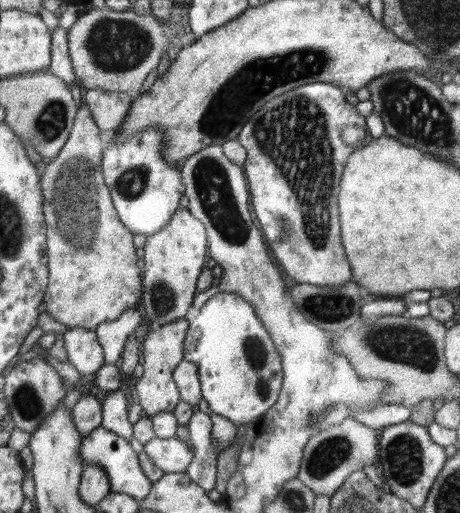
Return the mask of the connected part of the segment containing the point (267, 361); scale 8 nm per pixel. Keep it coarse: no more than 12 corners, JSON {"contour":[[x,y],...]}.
{"contour":[[217,291],[188,326],[210,413],[259,423],[281,356],[253,308]]}

